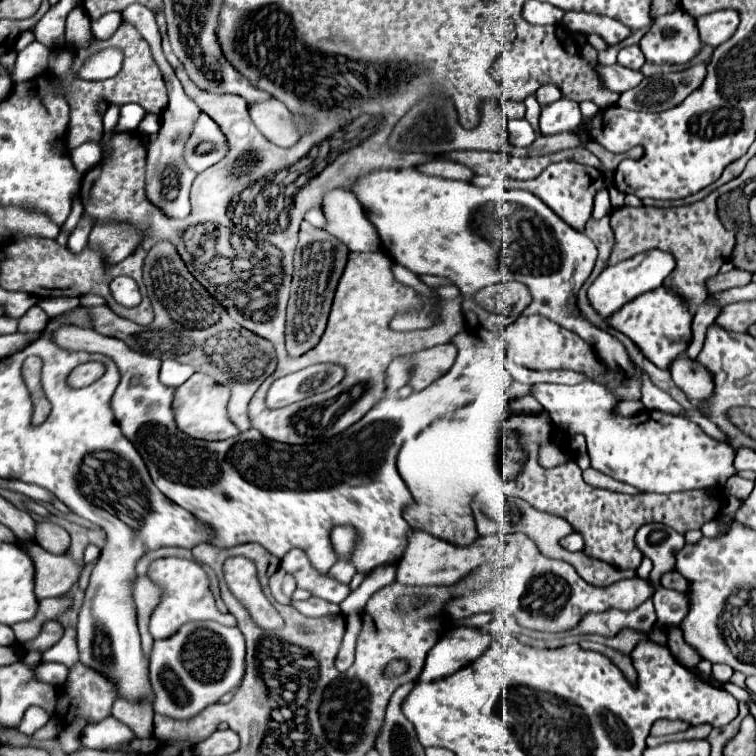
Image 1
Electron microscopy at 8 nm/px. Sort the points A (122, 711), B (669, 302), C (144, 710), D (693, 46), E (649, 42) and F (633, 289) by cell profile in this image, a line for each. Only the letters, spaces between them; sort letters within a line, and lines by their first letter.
A C
B
D E
F

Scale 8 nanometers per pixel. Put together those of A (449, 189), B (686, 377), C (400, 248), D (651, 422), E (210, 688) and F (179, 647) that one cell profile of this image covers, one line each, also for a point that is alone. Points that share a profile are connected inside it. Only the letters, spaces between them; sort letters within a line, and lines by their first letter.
A C
B
D
E F

